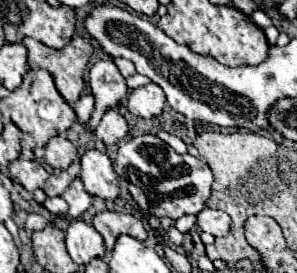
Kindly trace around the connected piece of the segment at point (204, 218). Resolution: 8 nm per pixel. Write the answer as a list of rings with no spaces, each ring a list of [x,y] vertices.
[[[204,207],[196,215],[196,225],[204,233],[212,233],[214,237],[222,237],[222,235],[226,235],[226,231],[230,231],[230,217],[224,211],[214,211],[214,209]]]

